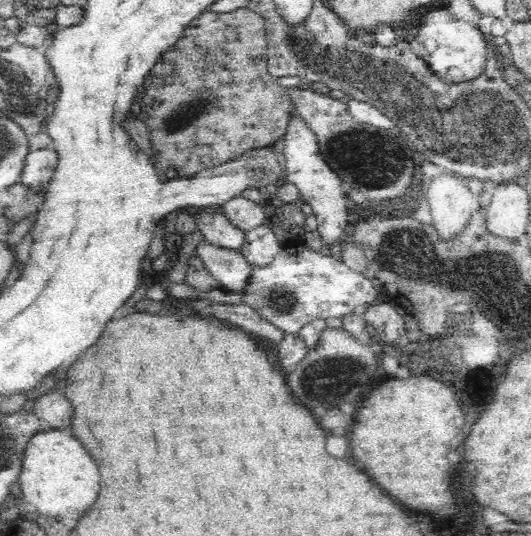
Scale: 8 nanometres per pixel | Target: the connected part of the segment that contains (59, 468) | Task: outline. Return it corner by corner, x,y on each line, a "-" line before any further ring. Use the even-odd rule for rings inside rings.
45,429
33,434
23,447
18,480
23,502
37,515
54,519
77,518
97,498
97,466
67,429

